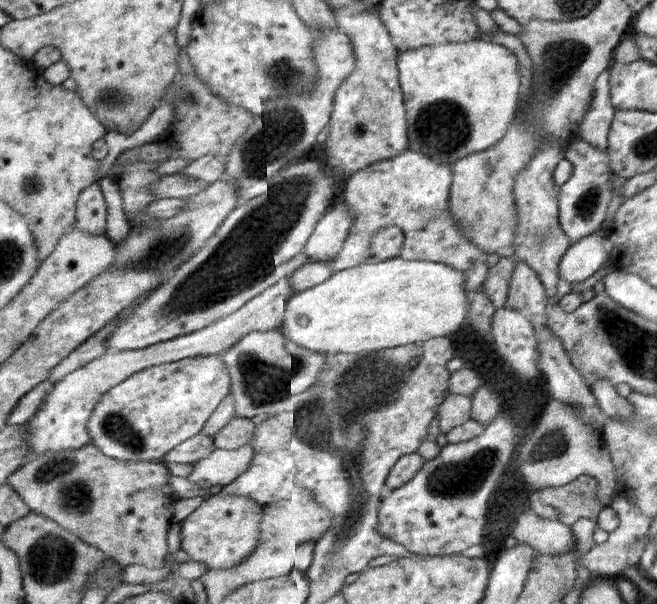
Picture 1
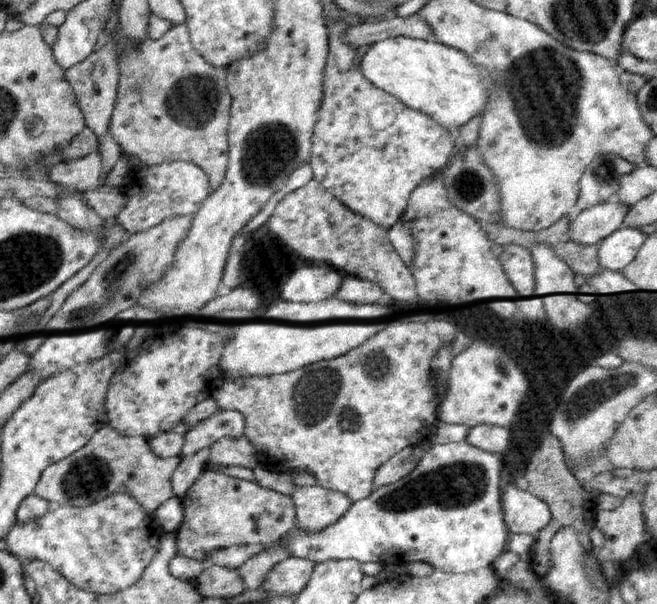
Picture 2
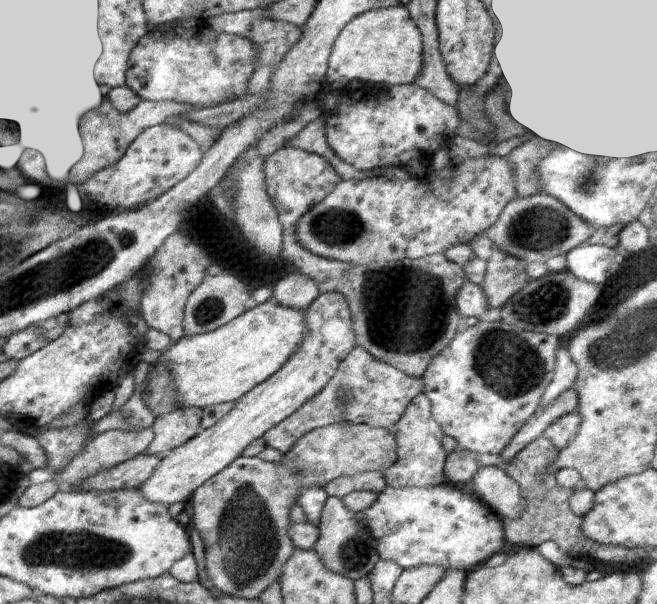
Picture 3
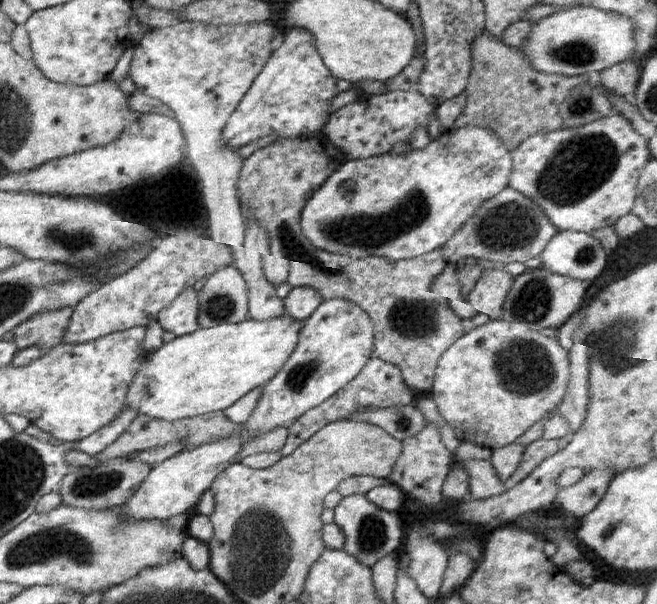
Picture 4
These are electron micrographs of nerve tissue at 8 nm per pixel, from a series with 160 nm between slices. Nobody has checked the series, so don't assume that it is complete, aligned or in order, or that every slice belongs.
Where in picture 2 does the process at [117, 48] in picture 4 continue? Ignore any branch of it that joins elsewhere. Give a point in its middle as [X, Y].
[77, 37]

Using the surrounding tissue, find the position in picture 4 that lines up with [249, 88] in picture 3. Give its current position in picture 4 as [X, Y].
[239, 86]

